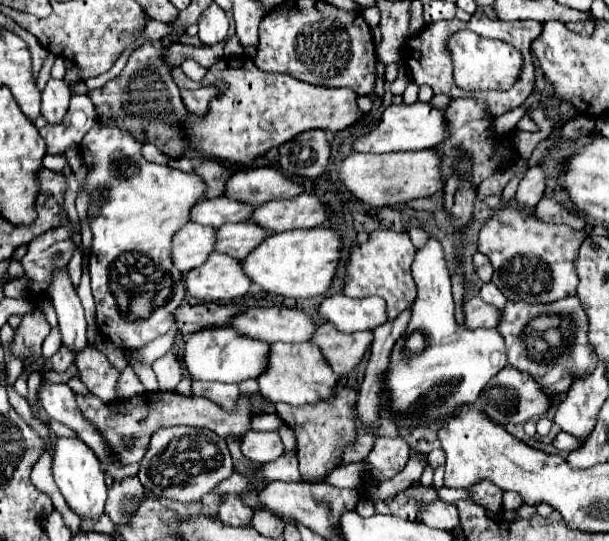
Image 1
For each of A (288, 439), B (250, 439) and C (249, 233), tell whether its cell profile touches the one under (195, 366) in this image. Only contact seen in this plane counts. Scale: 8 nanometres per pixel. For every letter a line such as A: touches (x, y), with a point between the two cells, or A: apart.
A: apart
B: apart
C: apart

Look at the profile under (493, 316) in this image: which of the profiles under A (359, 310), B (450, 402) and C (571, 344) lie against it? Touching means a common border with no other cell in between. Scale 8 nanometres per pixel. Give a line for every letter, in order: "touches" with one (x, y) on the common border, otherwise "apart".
A: apart
B: touches (479, 327)
C: touches (499, 319)

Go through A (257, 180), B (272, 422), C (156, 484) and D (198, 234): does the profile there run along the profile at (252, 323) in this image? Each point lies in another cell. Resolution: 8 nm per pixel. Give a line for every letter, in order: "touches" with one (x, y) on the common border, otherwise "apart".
A: apart
B: apart
C: apart
D: apart

